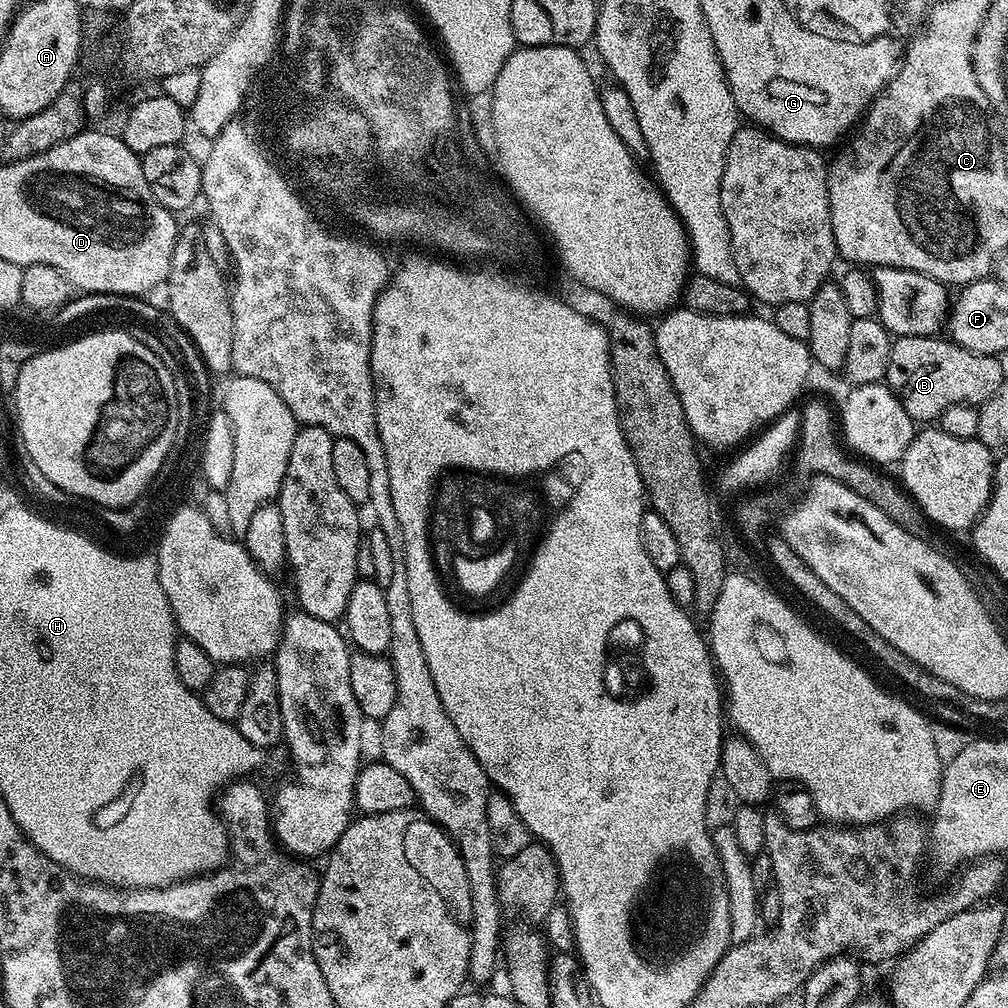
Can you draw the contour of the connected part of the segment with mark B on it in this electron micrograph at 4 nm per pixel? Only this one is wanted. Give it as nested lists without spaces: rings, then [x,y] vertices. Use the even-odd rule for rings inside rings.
[[[939,335],[898,336],[892,341],[886,383],[914,422],[939,421],[940,415],[955,404],[979,406],[1005,379],[997,357],[974,354]]]

